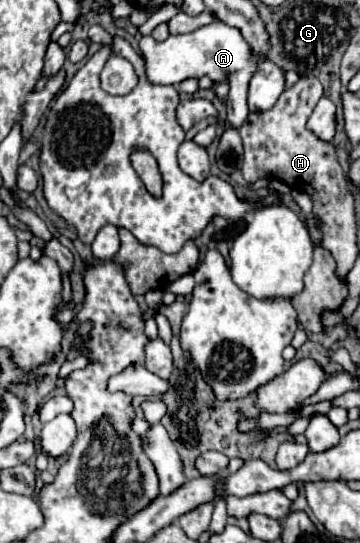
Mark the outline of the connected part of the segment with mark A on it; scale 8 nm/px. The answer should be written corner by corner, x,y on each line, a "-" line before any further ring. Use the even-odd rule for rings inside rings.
212,22
202,26
190,34
168,36
164,42
156,42
151,35
142,36
139,41
142,58
146,62
146,74
152,84
180,84
186,78
202,78
210,76
214,84
228,82
230,84
230,100
228,100
228,122
234,128
240,128
248,116
246,92
248,82
256,70
256,58
236,28
226,26
224,22

